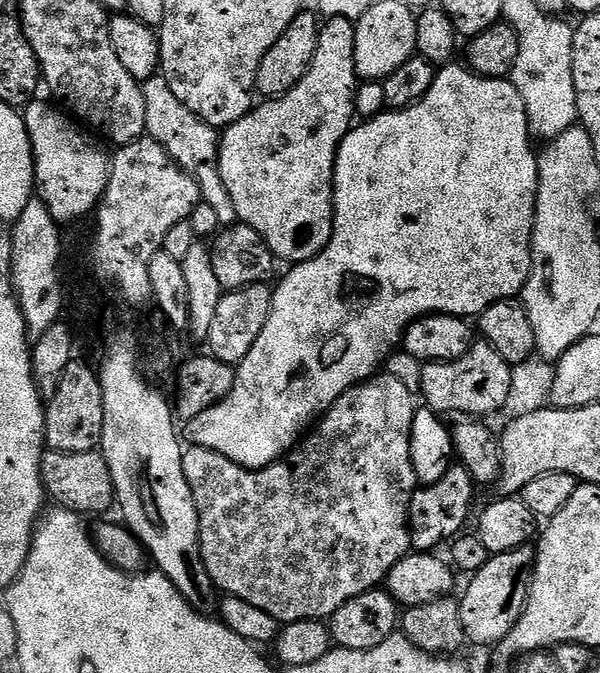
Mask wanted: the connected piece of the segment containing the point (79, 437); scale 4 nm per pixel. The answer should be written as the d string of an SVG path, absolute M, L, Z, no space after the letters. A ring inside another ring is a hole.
M74 358L62 373L58 390L47 401L44 409L44 442L53 452L86 454L99 449L102 426L106 426L106 406L102 398L100 374L81 358Z

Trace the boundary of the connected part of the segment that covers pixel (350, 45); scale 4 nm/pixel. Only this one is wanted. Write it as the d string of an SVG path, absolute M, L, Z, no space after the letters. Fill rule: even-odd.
M346 18L323 21L318 50L310 70L284 96L265 99L229 128L223 129L220 139L220 172L226 192L234 202L239 223L253 228L266 242L277 261L291 266L312 260L330 242L334 211L336 156L354 124L358 77L354 62L356 25Z

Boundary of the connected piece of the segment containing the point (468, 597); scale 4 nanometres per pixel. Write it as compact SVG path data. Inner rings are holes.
M526 543L518 550L510 550L506 554L489 555L486 566L471 573L469 580L472 581L465 586L464 593L458 596L464 639L469 645L477 644L480 648L491 649L502 643L510 630L514 630L528 604L528 585L532 582L535 566L536 549L531 543Z

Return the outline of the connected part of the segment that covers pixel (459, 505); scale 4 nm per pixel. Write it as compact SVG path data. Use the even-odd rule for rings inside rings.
M453 463L452 468L438 482L417 487L416 493L412 495L410 510L408 511L408 532L412 536L411 547L417 552L435 553L439 544L447 545L465 531L464 523L472 512L472 495L478 491L472 475L467 472L463 464Z

